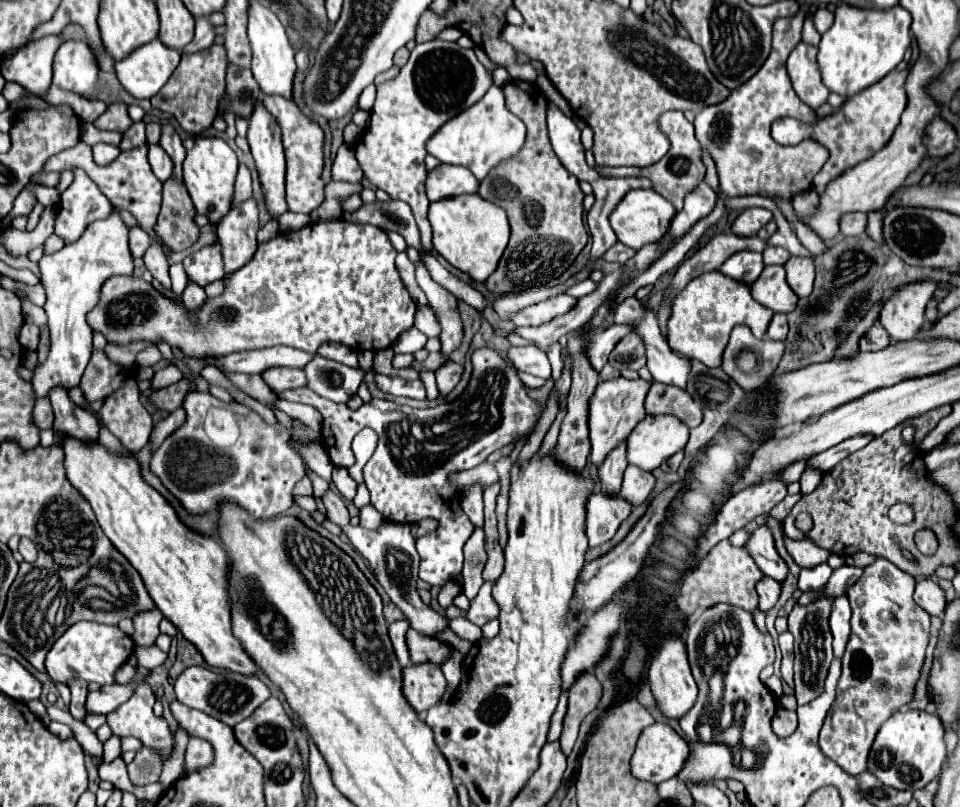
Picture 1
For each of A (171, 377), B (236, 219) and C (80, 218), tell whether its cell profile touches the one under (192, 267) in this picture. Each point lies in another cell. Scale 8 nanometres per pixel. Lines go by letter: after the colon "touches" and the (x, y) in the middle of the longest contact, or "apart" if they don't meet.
A: apart
B: touches (222, 256)
C: apart

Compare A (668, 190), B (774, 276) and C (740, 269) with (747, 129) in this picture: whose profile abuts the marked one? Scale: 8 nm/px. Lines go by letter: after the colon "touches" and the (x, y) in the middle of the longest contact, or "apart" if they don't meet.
A: touches (695, 135)
B: apart
C: apart

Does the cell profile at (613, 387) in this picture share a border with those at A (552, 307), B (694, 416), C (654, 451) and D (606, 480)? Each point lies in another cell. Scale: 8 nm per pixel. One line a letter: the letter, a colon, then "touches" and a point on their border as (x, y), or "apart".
A: apart
B: touches (644, 400)
C: touches (633, 429)
D: touches (610, 453)

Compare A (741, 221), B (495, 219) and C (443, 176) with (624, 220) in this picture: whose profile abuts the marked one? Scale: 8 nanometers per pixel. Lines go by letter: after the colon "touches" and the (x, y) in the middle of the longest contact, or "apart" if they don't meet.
A: apart
B: apart
C: apart

